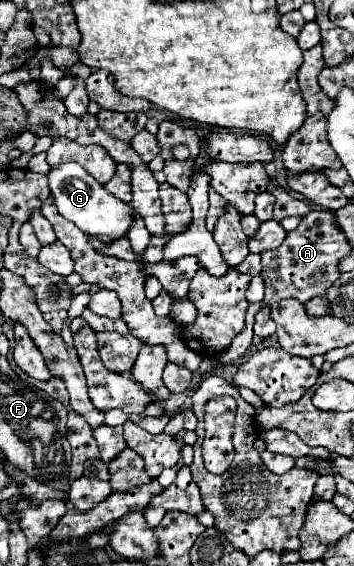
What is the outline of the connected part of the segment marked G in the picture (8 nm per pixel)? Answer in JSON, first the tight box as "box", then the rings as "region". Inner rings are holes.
{"box":[48,163,134,239],"region":[[[64,163],[60,167],[50,169],[48,183],[50,183],[50,193],[54,197],[58,213],[64,215],[68,221],[76,223],[76,227],[86,235],[100,235],[100,237],[112,237],[112,239],[120,239],[128,235],[128,229],[134,223],[134,207],[130,207],[130,203],[118,201],[78,163]]]}

